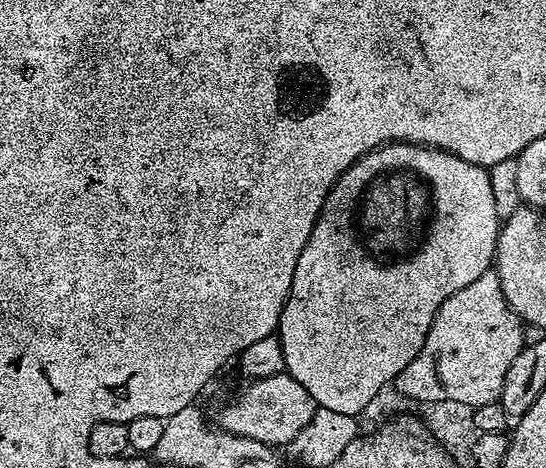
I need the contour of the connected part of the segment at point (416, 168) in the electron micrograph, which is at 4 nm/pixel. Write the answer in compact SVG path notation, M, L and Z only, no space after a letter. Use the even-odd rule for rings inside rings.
M397 141L384 143L374 151L369 151L367 155L361 155L357 161L338 178L336 185L330 190L330 195L326 198L326 203L323 205L321 213L318 214L318 219L314 222L314 228L308 237L308 245L304 245L304 253L300 253L300 261L296 261L296 273L292 277L292 289L288 293L288 301L280 313L280 321L278 322L276 332L284 349L284 361L286 362L285 374L292 376L296 381L300 381L300 385L304 385L304 389L308 389L308 393L313 397L318 407L332 409L332 413L348 413L355 417L361 416L361 411L381 393L382 386L384 386L385 383L393 384L395 380L397 380L398 374L416 357L416 353L420 353L420 349L428 337L428 329L432 325L432 321L436 317L440 305L444 305L444 301L448 301L448 297L452 297L452 293L457 293L459 289L464 289L464 285L472 285L472 281L476 281L476 277L480 277L480 273L491 270L498 253L499 230L500 220L496 213L496 197L492 197L492 181L490 180L490 173L487 168L464 161L452 153L441 151L438 147L428 147L425 143L400 143Z

